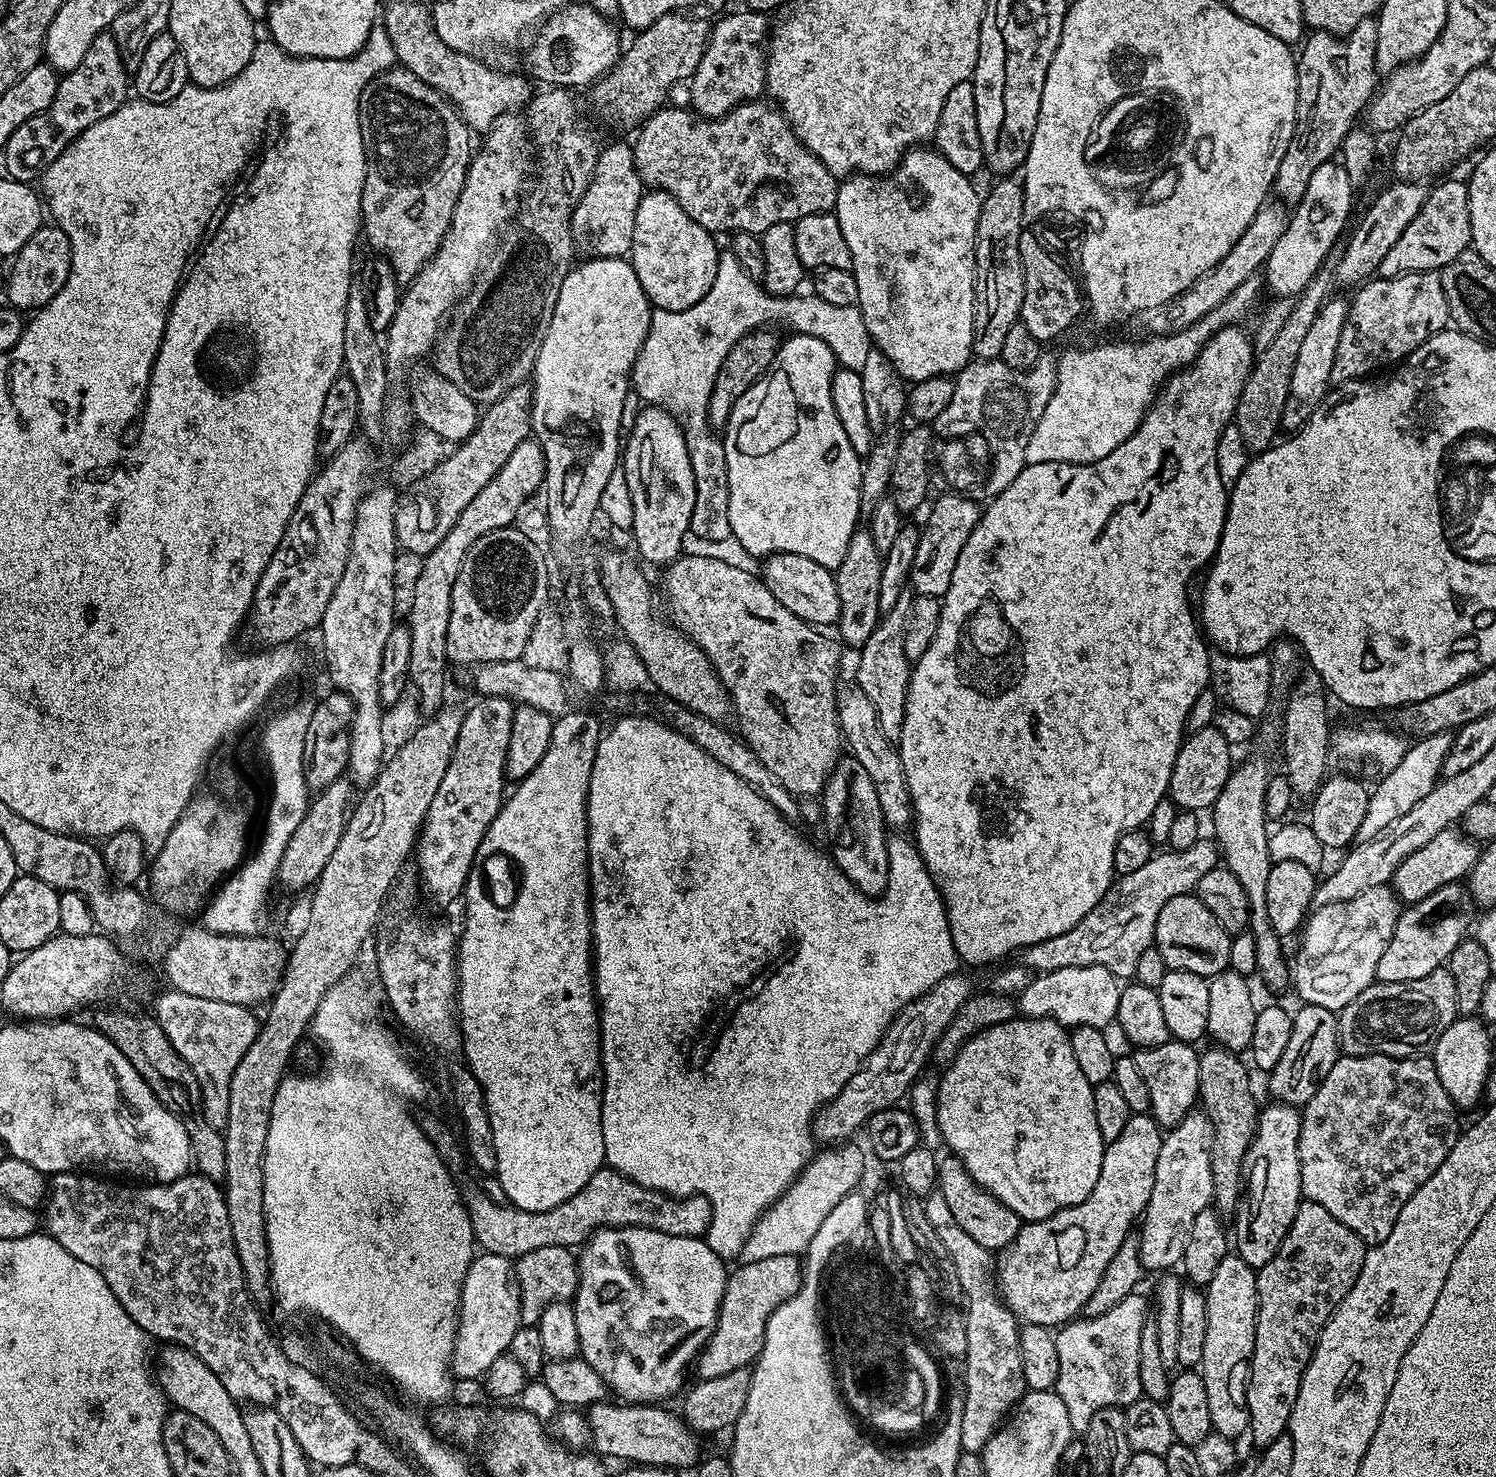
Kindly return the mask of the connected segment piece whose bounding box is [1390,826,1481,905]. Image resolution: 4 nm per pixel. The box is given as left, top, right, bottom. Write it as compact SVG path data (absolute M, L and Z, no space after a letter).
M1459 827L1443 828L1441 832L1434 834L1434 838L1430 838L1430 842L1426 842L1426 846L1422 846L1422 850L1414 850L1414 854L1410 854L1410 858L1406 858L1402 866L1398 866L1390 881L1391 887L1405 905L1416 904L1442 886L1463 881L1476 865L1480 854L1477 841Z

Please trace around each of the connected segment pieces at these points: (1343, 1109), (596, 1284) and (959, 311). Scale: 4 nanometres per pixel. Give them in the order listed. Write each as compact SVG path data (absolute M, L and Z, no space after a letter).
M1376 1053L1373 1056L1341 1055L1340 1059L1334 1062L1330 1074L1326 1074L1326 1078L1318 1086L1314 1098L1310 1098L1310 1102L1302 1108L1298 1162L1300 1163L1300 1177L1302 1178L1300 1190L1303 1199L1312 1200L1318 1206L1326 1206L1326 1210L1330 1210L1330 1214L1334 1214L1338 1222L1354 1230L1354 1234L1358 1234L1368 1246L1380 1244L1386 1238L1390 1238L1390 1230L1394 1230L1394 1222L1398 1222L1398 1214L1402 1214L1402 1206L1406 1206L1406 1202L1410 1202L1412 1195L1432 1177L1434 1170L1438 1170L1438 1166L1446 1162L1446 1154L1454 1150L1456 1137L1462 1131L1461 1125L1456 1125L1458 1109L1453 1104L1450 1094L1446 1094L1441 1080L1438 1079L1438 1070L1434 1062L1427 1055L1420 1055L1424 1054L1409 1054L1401 1058L1383 1056L1382 1053Z
M597 1228L589 1240L584 1241L578 1252L580 1266L580 1281L576 1287L574 1307L578 1318L578 1342L580 1343L579 1355L591 1368L596 1371L613 1393L616 1392L621 1401L629 1404L659 1405L668 1402L672 1395L683 1389L684 1375L690 1372L694 1361L700 1355L705 1344L708 1343L712 1332L716 1329L716 1319L720 1313L722 1294L726 1290L729 1269L724 1268L725 1261L718 1255L707 1242L699 1236L675 1236L662 1234L653 1228Z
M932 146L911 148L900 159L900 164L892 172L883 176L865 176L857 174L849 176L837 187L836 207L834 214L838 218L838 226L842 226L842 238L846 238L846 246L850 246L852 255L852 273L858 282L859 310L865 319L866 330L871 336L871 343L883 352L894 370L906 382L915 382L934 378L935 376L952 376L966 367L973 359L972 331L974 330L974 314L976 313L976 223L980 213L981 193L976 193L973 181L962 175L946 158Z

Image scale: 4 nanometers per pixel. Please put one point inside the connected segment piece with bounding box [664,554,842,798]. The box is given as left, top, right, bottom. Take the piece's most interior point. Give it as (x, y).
(780, 672)

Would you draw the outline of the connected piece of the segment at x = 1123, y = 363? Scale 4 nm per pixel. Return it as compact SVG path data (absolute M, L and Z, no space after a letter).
M1253 278L1242 282L1222 306L1218 306L1194 322L1190 327L1177 332L1164 332L1160 336L1152 336L1149 340L1140 340L1137 344L1100 344L1097 348L1072 348L1064 352L1056 360L1056 385L1054 394L1050 394L1050 402L1046 402L1046 410L1042 410L1042 418L1038 418L1038 426L1034 426L1034 434L1026 446L1025 465L1041 464L1042 462L1058 462L1061 466L1075 466L1078 464L1093 464L1106 454L1118 450L1122 442L1126 442L1138 430L1144 413L1152 407L1157 392L1164 387L1164 381L1173 372L1193 364L1200 351L1220 328L1227 328L1240 322L1240 319L1252 308L1262 284Z

